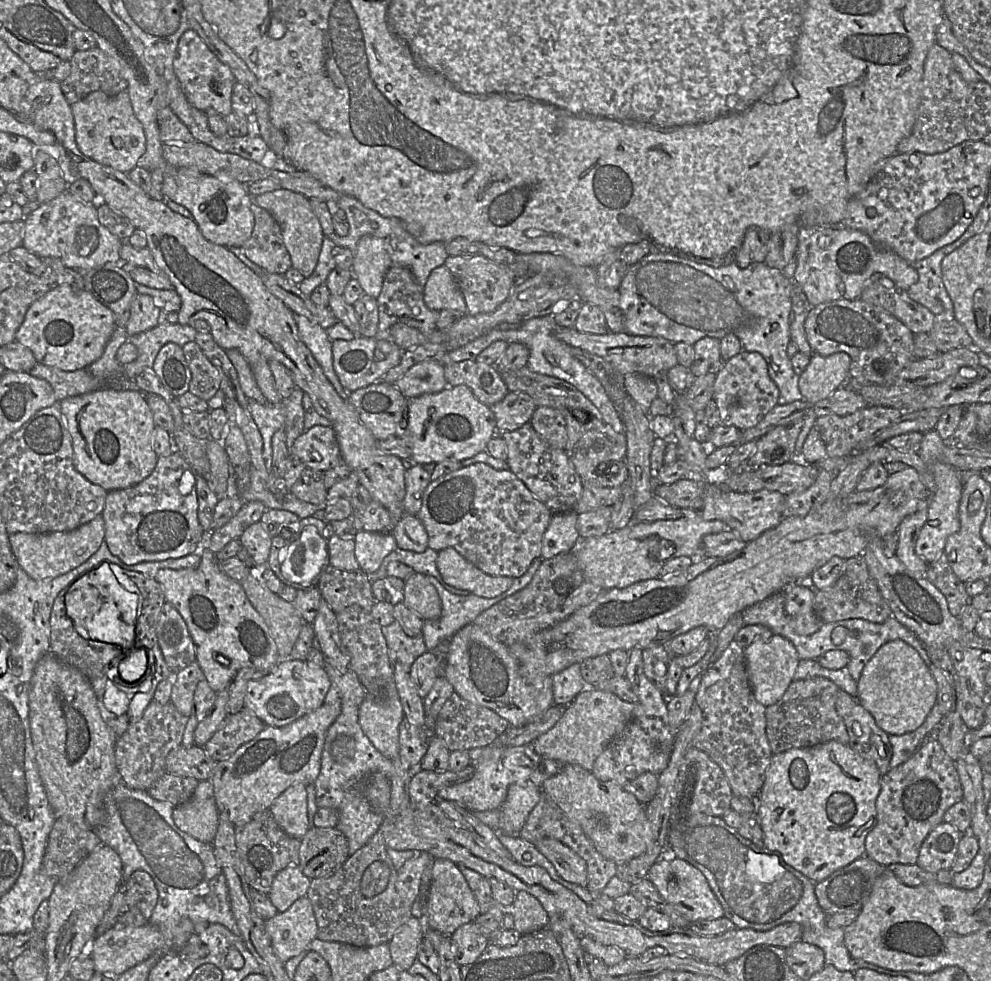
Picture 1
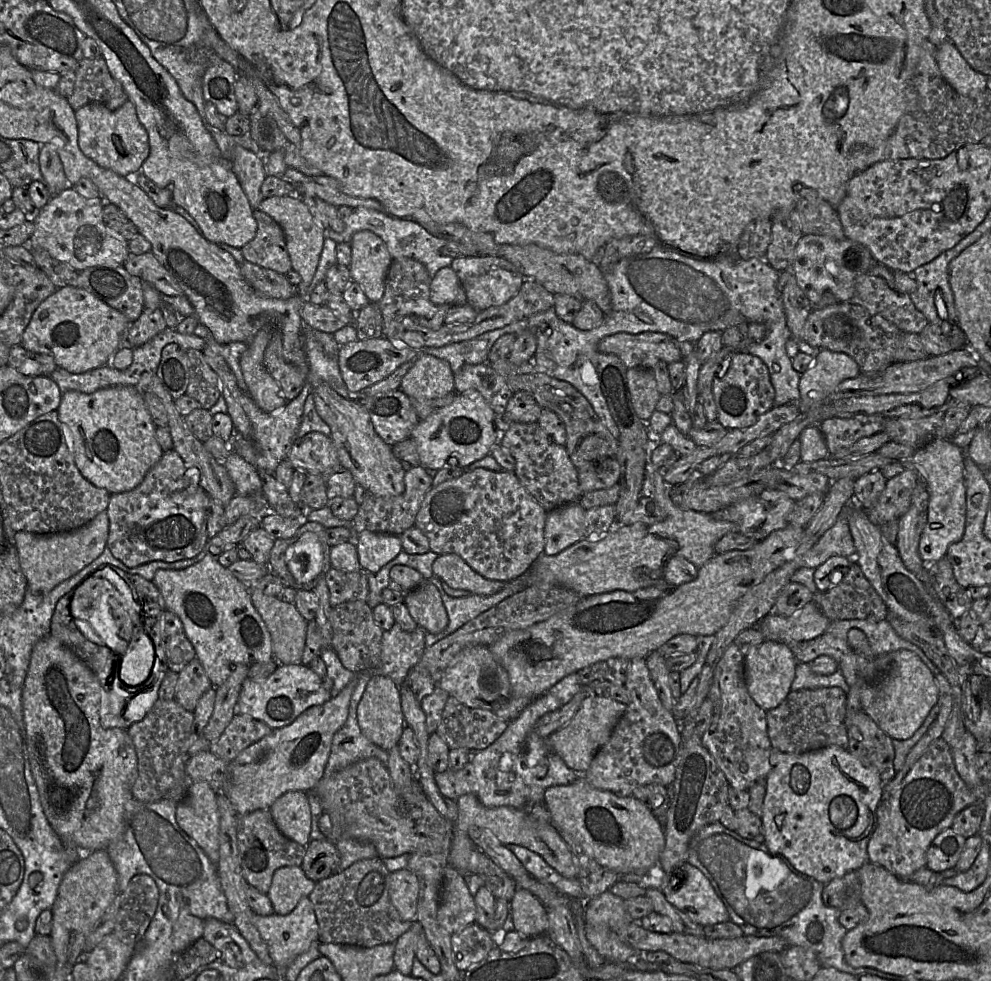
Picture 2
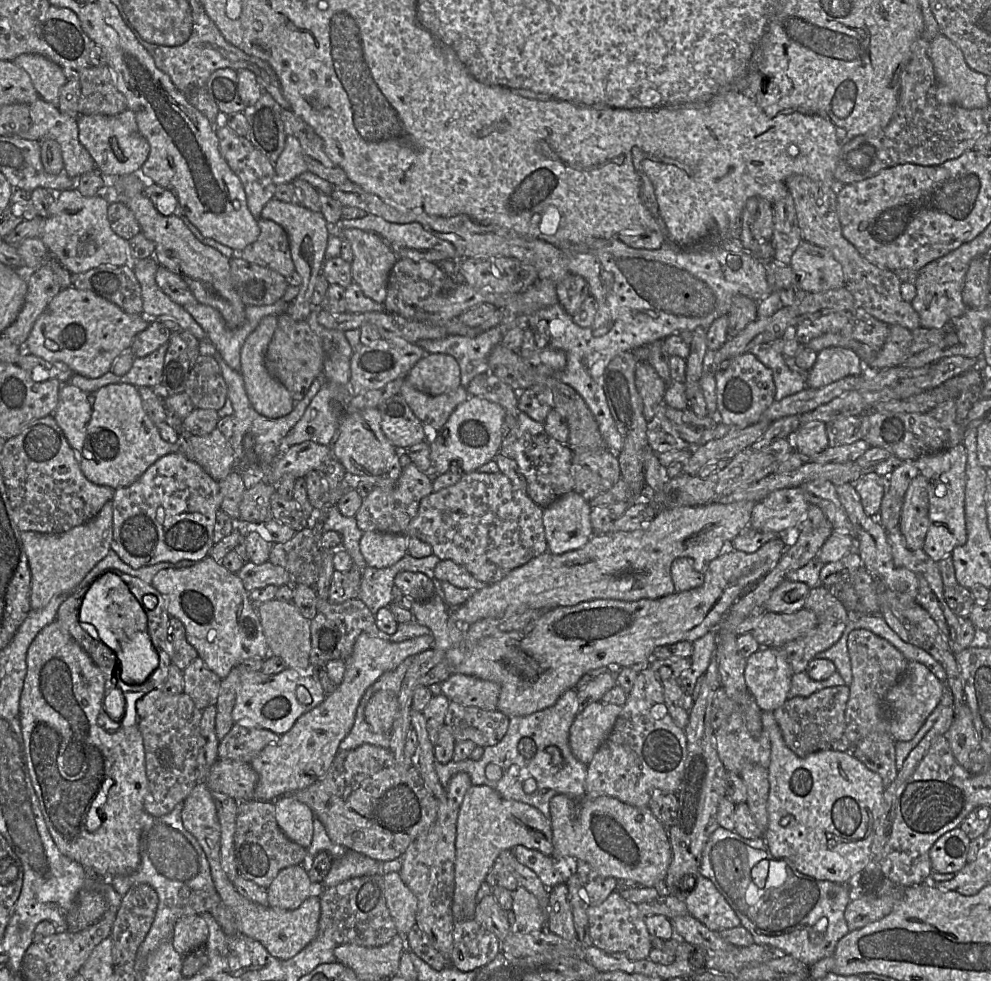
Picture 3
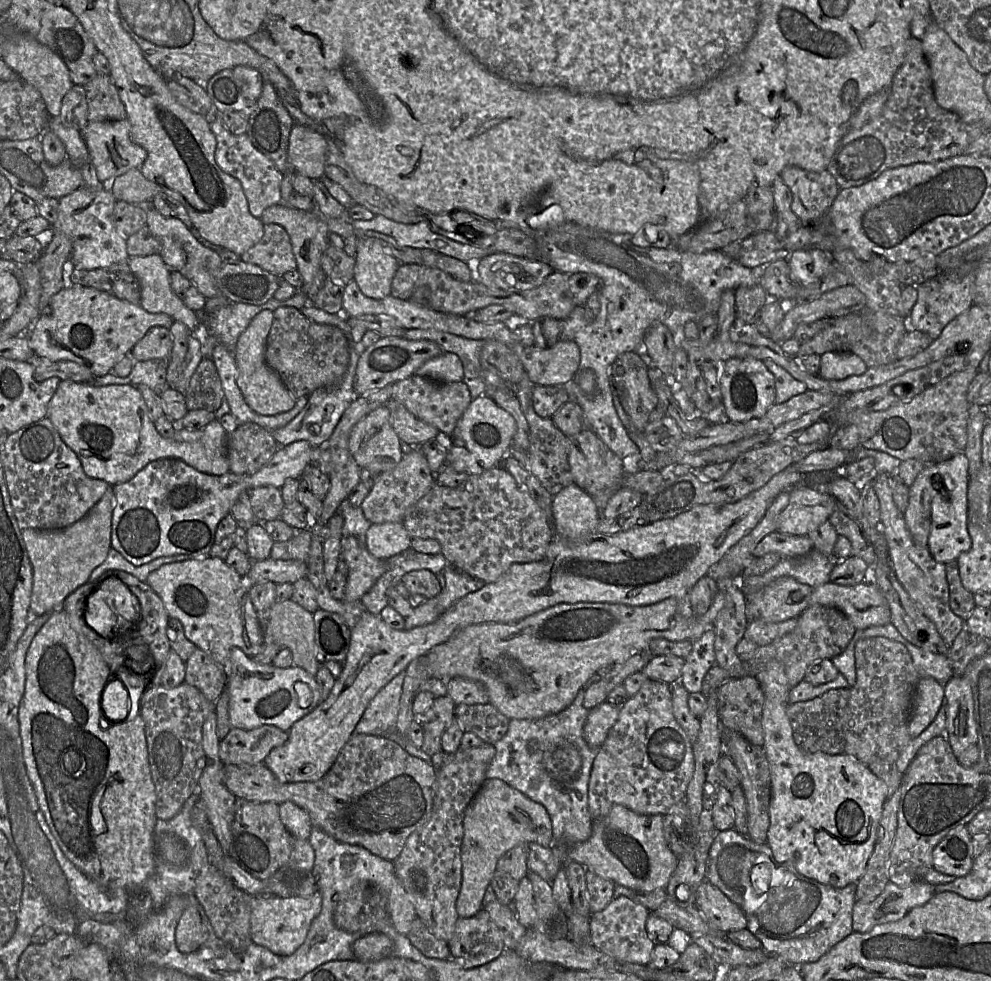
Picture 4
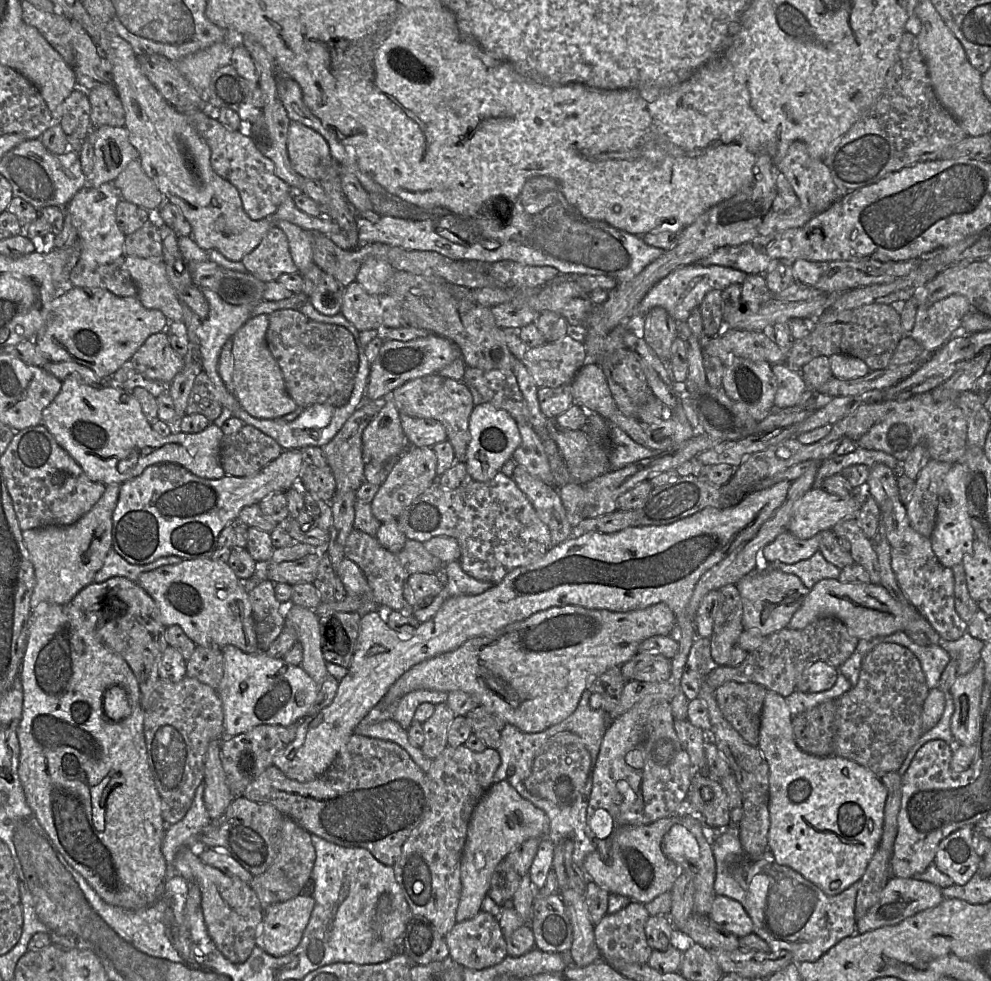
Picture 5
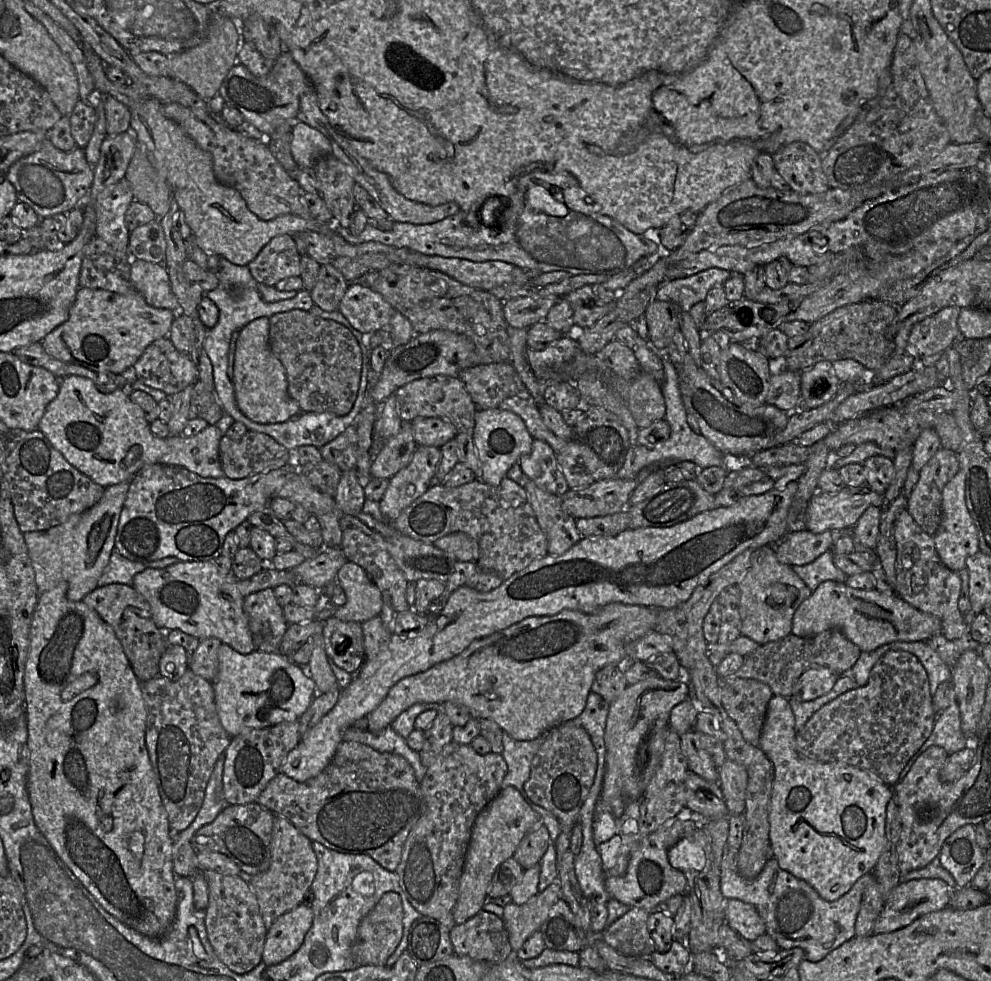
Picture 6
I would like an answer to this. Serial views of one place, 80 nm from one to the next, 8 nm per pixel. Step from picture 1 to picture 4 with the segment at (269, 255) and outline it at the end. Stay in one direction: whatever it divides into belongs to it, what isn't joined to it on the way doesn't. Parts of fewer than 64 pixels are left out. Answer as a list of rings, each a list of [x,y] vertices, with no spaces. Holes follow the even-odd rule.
[[[275,223],[264,224],[262,238],[244,252],[240,259],[278,277],[297,268],[290,238],[286,230]]]

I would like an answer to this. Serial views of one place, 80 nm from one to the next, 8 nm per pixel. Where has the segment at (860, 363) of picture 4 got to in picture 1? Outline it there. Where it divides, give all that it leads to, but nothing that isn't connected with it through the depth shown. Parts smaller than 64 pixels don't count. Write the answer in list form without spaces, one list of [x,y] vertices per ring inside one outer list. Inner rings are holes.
[[[845,352],[829,356],[813,353],[805,370],[799,375],[802,400],[815,403],[841,388],[849,378],[851,357]]]

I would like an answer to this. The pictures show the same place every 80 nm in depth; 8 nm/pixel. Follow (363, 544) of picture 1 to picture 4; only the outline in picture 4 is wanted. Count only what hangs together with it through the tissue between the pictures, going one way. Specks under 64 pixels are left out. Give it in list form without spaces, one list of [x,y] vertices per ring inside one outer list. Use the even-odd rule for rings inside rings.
[[[403,523],[373,524],[365,536],[365,546],[377,559],[387,560],[411,547],[412,537]]]

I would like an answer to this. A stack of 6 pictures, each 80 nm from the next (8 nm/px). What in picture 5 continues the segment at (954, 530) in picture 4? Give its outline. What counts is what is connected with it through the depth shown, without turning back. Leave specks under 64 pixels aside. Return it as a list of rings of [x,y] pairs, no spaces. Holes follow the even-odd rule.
[[[960,461],[952,464],[938,490],[936,524],[929,537],[933,552],[945,567],[961,564],[963,557],[973,550],[975,533],[968,514],[966,498],[967,468]]]

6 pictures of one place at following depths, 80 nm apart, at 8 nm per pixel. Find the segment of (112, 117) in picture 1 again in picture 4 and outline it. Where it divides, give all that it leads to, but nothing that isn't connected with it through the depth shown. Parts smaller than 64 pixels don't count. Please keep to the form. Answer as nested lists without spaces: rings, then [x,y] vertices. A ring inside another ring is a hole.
[[[126,118],[118,121],[90,121],[80,132],[89,151],[90,160],[95,165],[97,177],[102,182],[111,177],[118,177],[132,168],[141,169],[147,158],[146,150],[131,139],[130,124]]]

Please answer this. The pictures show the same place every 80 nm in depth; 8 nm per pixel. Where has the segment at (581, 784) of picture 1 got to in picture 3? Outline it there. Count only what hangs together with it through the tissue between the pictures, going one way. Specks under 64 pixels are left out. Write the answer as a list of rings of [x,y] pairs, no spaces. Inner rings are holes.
[[[557,794],[550,801],[553,854],[556,861],[575,858],[586,861],[600,874],[640,886],[665,884],[672,860],[667,831],[648,807],[635,807],[614,797],[585,796],[574,800]]]

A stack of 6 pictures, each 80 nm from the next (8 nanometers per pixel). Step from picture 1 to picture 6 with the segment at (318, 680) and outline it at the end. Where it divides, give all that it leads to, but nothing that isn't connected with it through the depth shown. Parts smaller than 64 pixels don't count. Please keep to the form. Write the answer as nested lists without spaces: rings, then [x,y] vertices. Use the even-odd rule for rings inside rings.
[[[227,644],[218,650],[218,674],[212,681],[215,704],[219,720],[230,737],[251,729],[260,729],[282,722],[298,720],[309,708],[316,696],[316,685],[304,667],[295,664],[290,657],[280,653],[254,650],[250,654],[240,654]]]

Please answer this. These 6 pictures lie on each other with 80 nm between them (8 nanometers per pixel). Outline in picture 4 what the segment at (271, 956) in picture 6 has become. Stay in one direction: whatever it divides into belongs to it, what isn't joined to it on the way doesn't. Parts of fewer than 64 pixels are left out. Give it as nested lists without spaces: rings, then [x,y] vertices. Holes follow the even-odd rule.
[[[319,892],[309,897],[292,894],[289,897],[259,895],[252,896],[250,903],[250,936],[253,943],[264,946],[277,955],[293,954],[305,941],[312,921],[318,916],[322,907]]]

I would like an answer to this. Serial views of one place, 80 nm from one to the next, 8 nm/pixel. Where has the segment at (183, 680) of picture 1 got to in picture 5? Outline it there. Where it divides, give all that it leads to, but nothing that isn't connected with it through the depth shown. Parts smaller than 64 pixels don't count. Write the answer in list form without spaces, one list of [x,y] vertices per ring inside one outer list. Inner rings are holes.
[[[196,646],[186,661],[186,676],[207,684],[217,691],[224,674],[222,649],[217,646]]]

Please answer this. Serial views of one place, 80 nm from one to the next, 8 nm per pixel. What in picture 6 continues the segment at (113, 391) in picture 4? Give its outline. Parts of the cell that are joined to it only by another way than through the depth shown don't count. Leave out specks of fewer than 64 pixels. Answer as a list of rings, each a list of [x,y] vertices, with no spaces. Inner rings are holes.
[[[69,375],[60,379],[58,395],[45,409],[38,429],[69,463],[105,488],[131,480],[136,473],[149,464],[178,465],[201,477],[224,476],[219,460],[219,443],[223,434],[216,425],[208,425],[201,432],[190,437],[183,435],[158,437],[152,433],[142,408],[130,399],[128,392],[122,389],[116,389],[110,393],[100,392],[95,382],[83,376]]]

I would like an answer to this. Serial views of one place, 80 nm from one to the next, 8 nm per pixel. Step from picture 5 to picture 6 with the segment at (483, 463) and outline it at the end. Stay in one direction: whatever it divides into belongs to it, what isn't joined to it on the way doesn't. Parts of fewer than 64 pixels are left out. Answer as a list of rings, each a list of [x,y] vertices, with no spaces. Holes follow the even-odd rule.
[[[478,409],[474,427],[474,444],[480,462],[480,478],[477,480],[498,486],[508,470],[531,452],[533,440],[523,419],[515,413],[498,409]]]

